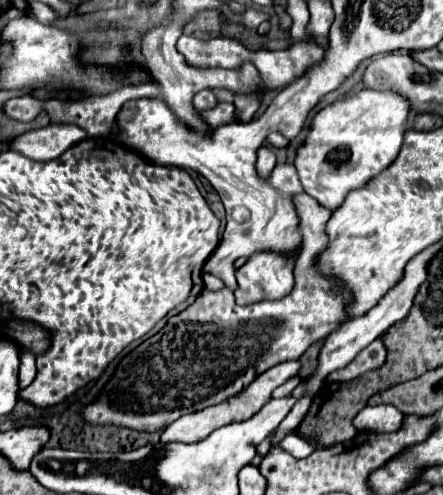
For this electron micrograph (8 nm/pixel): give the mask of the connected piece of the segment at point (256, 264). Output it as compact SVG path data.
M257 252L253 254L237 272L237 288L235 302L239 306L263 302L263 300L279 300L293 290L295 262L291 258Z

